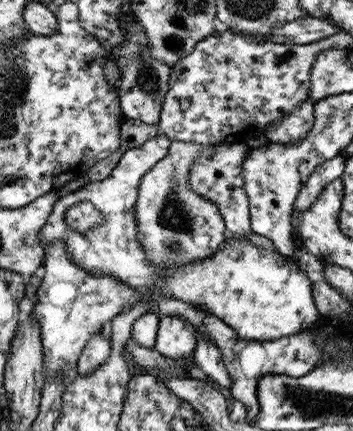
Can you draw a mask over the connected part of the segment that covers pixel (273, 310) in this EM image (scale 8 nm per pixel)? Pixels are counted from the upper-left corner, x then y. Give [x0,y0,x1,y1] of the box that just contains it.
[39,131,321,341]

